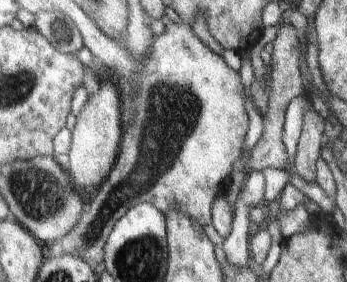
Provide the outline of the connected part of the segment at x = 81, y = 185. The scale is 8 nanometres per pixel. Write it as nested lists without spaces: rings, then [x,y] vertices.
[[[109,80],[100,82],[98,94],[90,98],[86,110],[78,117],[78,126],[74,130],[73,149],[70,154],[70,173],[77,188],[90,192],[88,188],[96,189],[108,178],[113,166],[120,156],[121,138],[124,136],[124,123],[122,119],[122,98]]]

